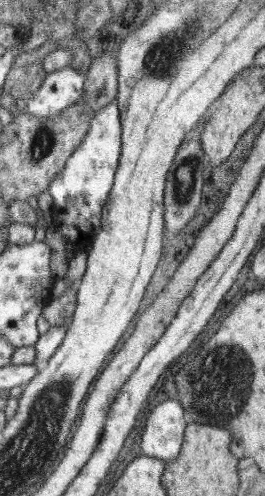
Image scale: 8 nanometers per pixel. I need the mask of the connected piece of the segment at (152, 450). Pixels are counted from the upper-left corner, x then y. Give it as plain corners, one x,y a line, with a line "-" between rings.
160,399
145,421
141,438
144,456
166,462
175,460
183,451
190,420
179,399

